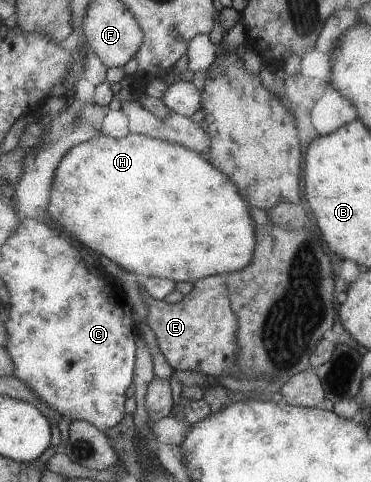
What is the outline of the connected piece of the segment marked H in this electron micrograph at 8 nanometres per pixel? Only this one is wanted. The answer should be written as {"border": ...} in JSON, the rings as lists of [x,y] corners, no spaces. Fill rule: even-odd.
{"border":[[[100,134],[70,147],[66,155],[62,157],[54,171],[46,213],[48,213],[48,217],[53,221],[53,224],[60,225],[68,235],[74,235],[74,239],[78,239],[92,254],[103,255],[114,262],[121,270],[134,273],[139,279],[158,277],[176,283],[193,283],[204,277],[226,275],[238,271],[252,261],[255,222],[250,216],[248,207],[244,197],[240,197],[236,185],[232,185],[232,181],[224,173],[220,173],[218,169],[214,169],[214,165],[210,165],[205,153],[197,153],[188,149],[188,147],[153,139],[146,135],[142,136],[141,134],[128,134],[118,139]]]}

